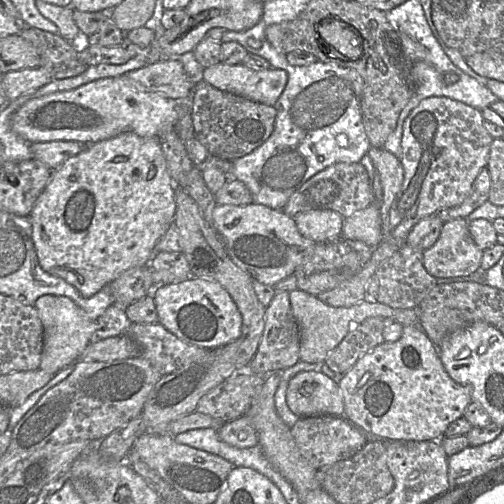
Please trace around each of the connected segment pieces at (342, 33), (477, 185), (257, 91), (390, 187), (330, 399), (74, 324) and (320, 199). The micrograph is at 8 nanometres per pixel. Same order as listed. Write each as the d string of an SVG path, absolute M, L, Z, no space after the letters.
M333 17L323 19L316 25L317 31L329 44L333 45L336 51L341 52L339 57L343 60L357 59L354 55L358 54L348 46L348 40L357 33L359 38L363 38L360 31L350 24L335 20Z
M484 167L476 177L470 194L465 200L454 207L442 209L437 215L443 223L453 219L466 219L470 213L488 201L491 178L488 167Z
M221 62L204 68L203 79L219 90L230 92L258 103L274 106L286 87L288 73L285 70L276 68L256 71L242 63L229 65L226 62Z
M371 147L368 155L380 176L383 197L380 203L380 215L383 223L383 233L387 235L387 217L391 205L400 191L404 181L404 170L400 158L384 148Z
M303 371L290 379L286 403L299 418L345 416L339 385L322 372Z
M44 295L34 303L44 329L40 369L53 375L73 365L94 340L96 320L91 320L71 299L65 296Z
M336 163L318 172L294 194L292 194L282 209L286 215L294 217L298 213L311 210L332 210L343 218L351 216L356 211L367 208L374 203L374 193L368 173L359 163Z

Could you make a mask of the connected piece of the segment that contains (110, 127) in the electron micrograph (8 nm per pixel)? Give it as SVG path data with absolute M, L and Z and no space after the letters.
M126 75L100 78L73 90L27 101L13 115L11 126L14 133L30 143L75 141L87 146L126 132L157 138L163 126L176 123L178 103L182 101L185 99L170 99L147 91Z

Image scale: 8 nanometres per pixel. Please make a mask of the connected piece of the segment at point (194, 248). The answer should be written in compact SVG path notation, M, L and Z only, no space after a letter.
M176 186L175 200L174 225L178 230L179 243L192 277L212 279L229 293L242 315L242 328L236 340L225 346L210 349L202 359L184 364L173 373L163 375L155 384L141 412L146 433L155 435L168 434L169 424L179 417L196 412L199 400L206 393L235 373L247 370L256 354L265 326L266 307L257 298L253 288L254 279L230 259L222 239L205 222L196 202L183 189Z

